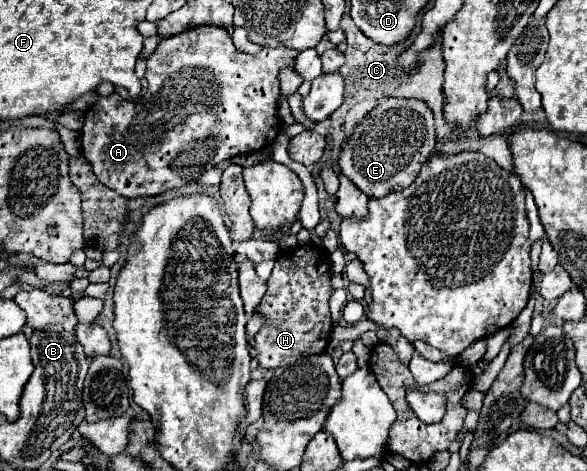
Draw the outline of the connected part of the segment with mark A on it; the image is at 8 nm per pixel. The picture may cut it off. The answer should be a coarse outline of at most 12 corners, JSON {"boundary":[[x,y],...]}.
{"boundary":[[223,27],[161,39],[143,99],[81,129],[123,197],[177,189],[279,133],[297,51]]}

